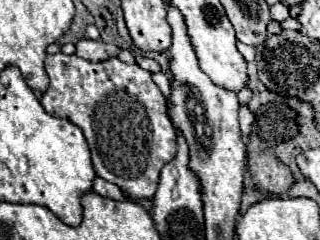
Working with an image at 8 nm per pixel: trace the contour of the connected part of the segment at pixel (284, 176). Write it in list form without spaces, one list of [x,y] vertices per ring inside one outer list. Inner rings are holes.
[[[271,101],[265,107],[259,109],[257,117],[255,117],[255,125],[253,131],[249,135],[249,145],[247,145],[247,153],[249,153],[249,169],[251,169],[251,177],[253,183],[261,189],[261,191],[269,191],[273,195],[279,193],[287,193],[287,189],[295,183],[291,169],[281,163],[275,155],[275,145],[279,141],[287,141],[291,137],[299,135],[299,123],[297,123],[297,113],[293,109],[289,109],[287,103],[283,101]]]

